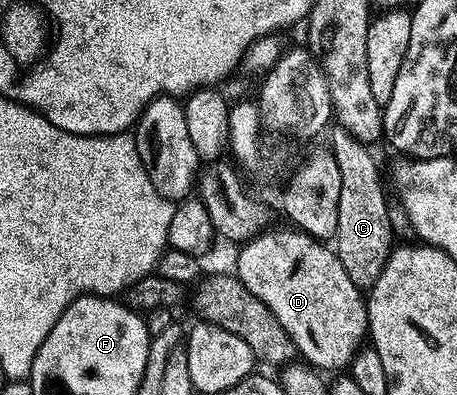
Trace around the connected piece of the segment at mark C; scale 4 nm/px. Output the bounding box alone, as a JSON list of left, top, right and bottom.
[327,125,394,289]

